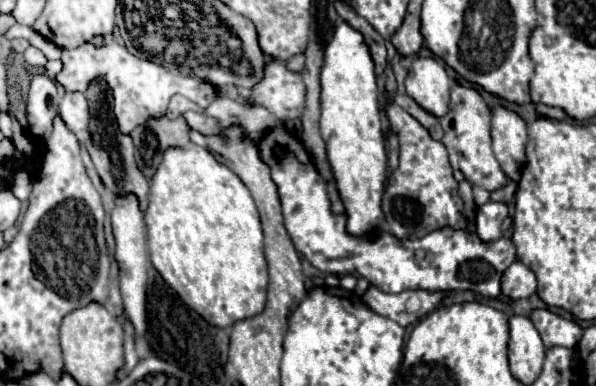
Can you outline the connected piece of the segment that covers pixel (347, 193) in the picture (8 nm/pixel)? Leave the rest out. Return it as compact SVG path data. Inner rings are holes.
M340 21L340 25L334 27L334 35L328 41L324 49L324 63L320 71L321 98L320 105L322 117L320 117L320 131L326 141L328 161L334 171L334 179L340 191L340 197L344 201L346 213L348 213L348 233L350 235L362 235L366 231L372 231L378 227L378 219L382 217L380 201L384 193L384 181L386 181L386 149L384 149L384 137L382 137L382 121L380 121L380 109L378 109L378 85L376 85L376 73L374 73L374 61L370 55L370 49L362 37L360 31L356 31L346 21Z

